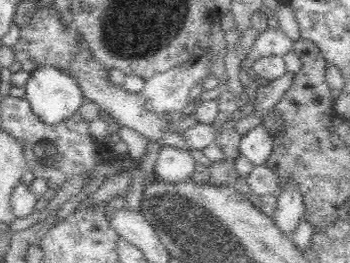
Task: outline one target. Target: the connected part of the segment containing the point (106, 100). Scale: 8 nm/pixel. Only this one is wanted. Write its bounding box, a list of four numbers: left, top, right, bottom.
[70,50,188,150]

